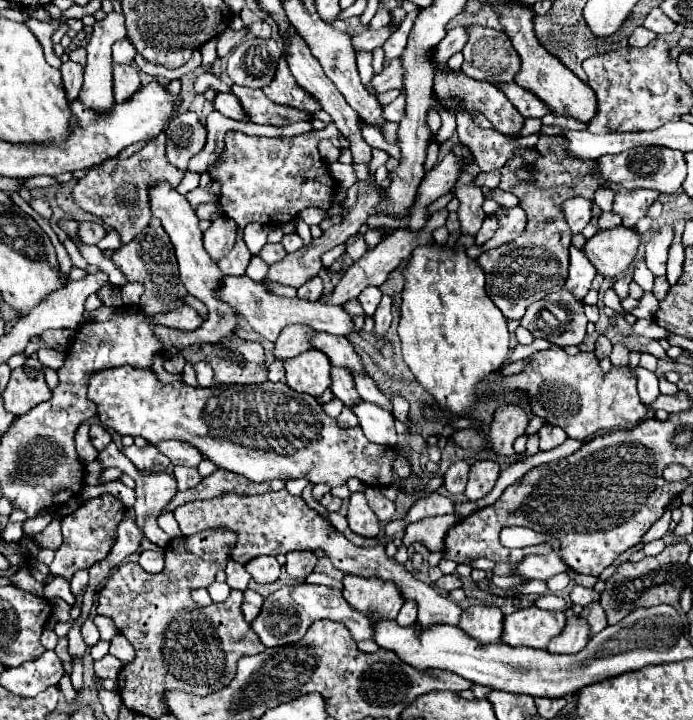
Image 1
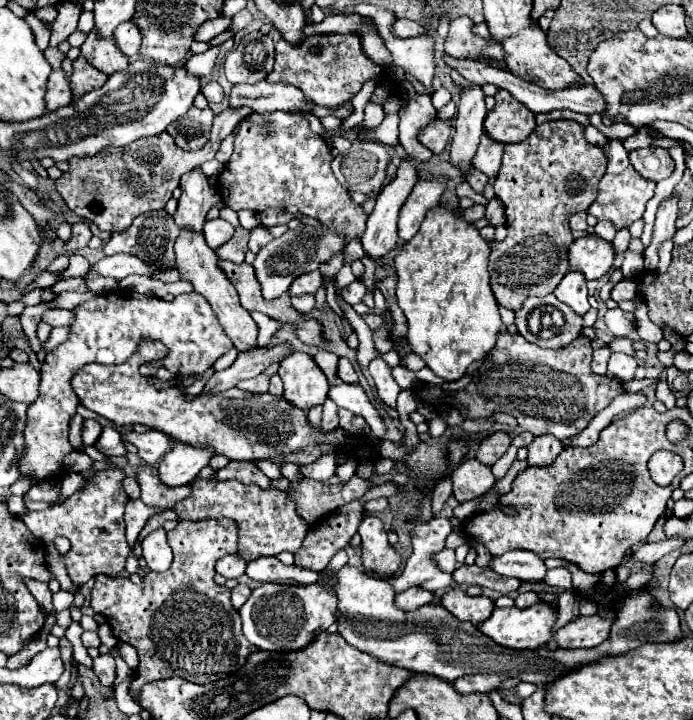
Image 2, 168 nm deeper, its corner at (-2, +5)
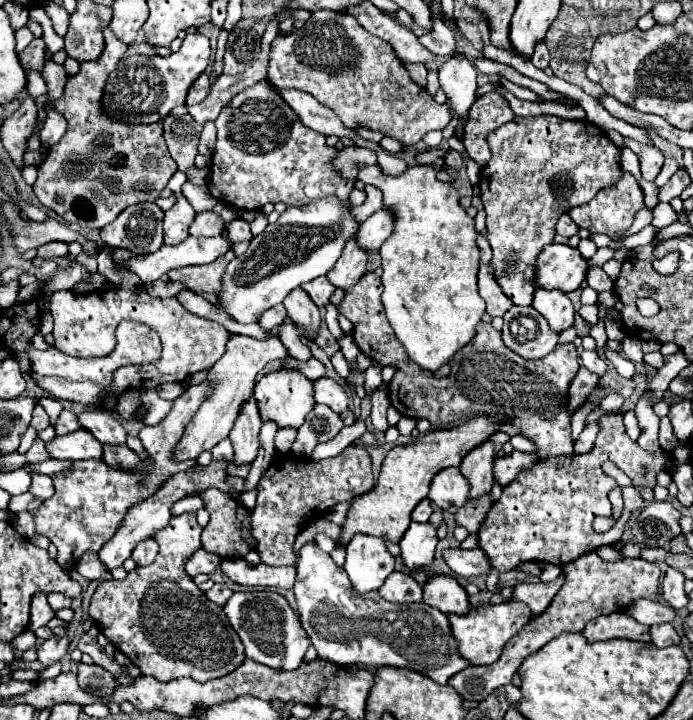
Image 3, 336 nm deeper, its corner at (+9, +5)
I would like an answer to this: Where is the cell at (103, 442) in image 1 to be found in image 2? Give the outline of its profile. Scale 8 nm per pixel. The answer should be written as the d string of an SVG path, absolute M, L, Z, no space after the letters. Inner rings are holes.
M84 419L84 425L82 425L84 445L94 445L96 439L100 437L100 429L102 429L102 425L96 419Z

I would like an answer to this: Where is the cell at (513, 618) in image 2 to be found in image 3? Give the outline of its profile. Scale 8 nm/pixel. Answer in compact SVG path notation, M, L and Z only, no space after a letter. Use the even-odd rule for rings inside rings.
M509 601L509 603L483 603L469 611L469 615L449 615L455 639L459 641L461 653L465 653L465 659L469 659L473 665L491 665L499 659L505 645L529 623L531 611L525 603Z

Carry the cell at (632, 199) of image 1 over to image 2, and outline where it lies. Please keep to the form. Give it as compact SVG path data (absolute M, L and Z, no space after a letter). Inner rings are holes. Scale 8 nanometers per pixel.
M610 139L604 145L604 153L608 153L608 169L606 169L604 177L600 179L598 199L588 207L586 213L594 215L596 219L604 219L604 221L614 223L616 229L624 229L642 217L646 203L654 197L656 183L646 181L644 177L636 175L636 169L632 167L632 163L628 159L628 151L624 151L624 145L620 143L620 139Z

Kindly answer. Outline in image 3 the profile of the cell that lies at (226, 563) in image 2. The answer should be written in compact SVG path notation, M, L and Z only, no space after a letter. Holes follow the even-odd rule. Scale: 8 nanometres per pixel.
M197 551L191 559L189 559L189 563L185 565L185 571L191 575L191 577L195 577L195 575L199 575L199 573L207 573L207 575L211 575L217 567L221 565L221 557L217 557L217 555L213 555L213 553L207 553L207 551Z

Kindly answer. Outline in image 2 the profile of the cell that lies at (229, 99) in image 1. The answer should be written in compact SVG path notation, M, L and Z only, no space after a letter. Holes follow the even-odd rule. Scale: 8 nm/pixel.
M210 81L202 87L202 95L208 99L208 103L220 103L224 93L222 93L222 87L216 83L216 81Z

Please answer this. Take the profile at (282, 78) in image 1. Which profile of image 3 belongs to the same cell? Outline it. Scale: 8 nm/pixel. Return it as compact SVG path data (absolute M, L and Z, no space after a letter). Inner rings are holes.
M329 9L315 11L307 21L297 23L289 35L277 37L271 43L267 75L269 83L275 87L301 89L313 95L321 105L335 111L345 127L351 129L357 125L365 125L373 131L383 133L385 137L401 141L405 147L419 143L423 135L429 131L445 129L453 117L447 105L439 105L433 97L427 95L423 87L419 87L409 79L409 73L405 71L403 63L397 59L389 43L363 29L353 15L343 15L339 11L329 11Z

